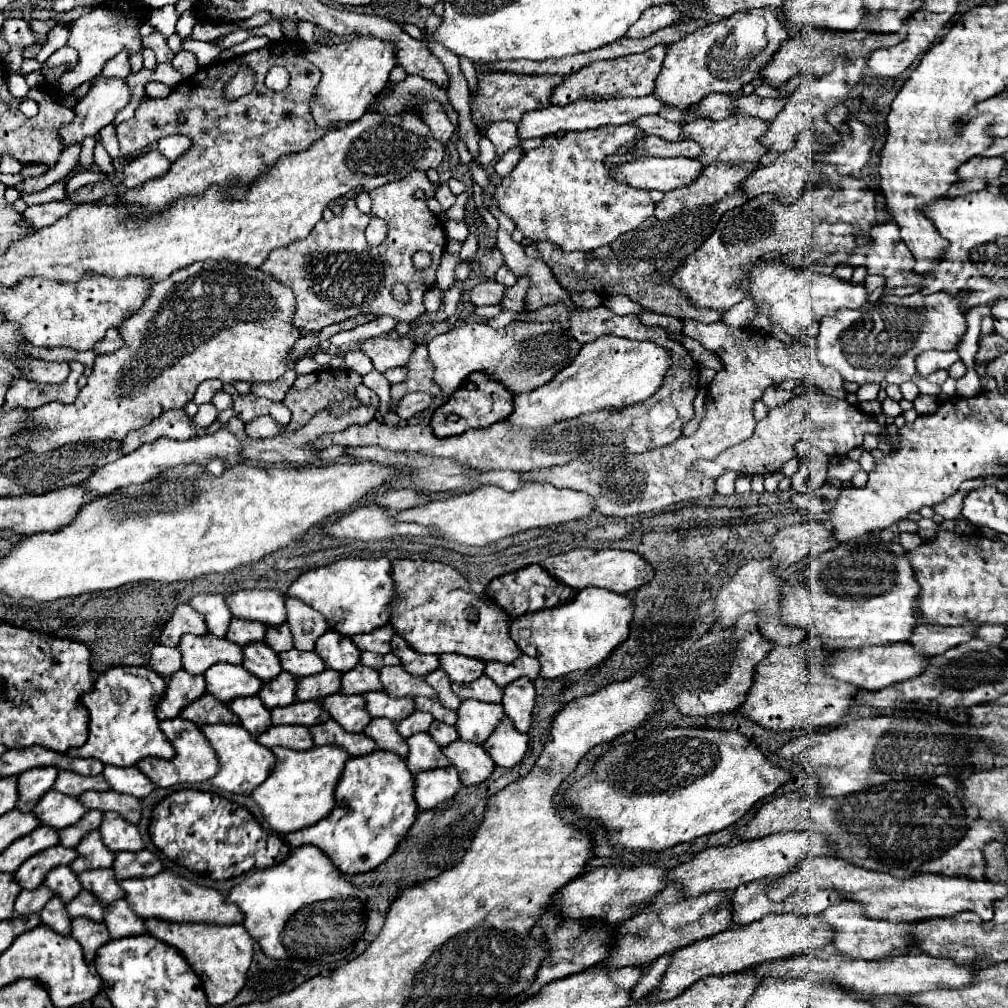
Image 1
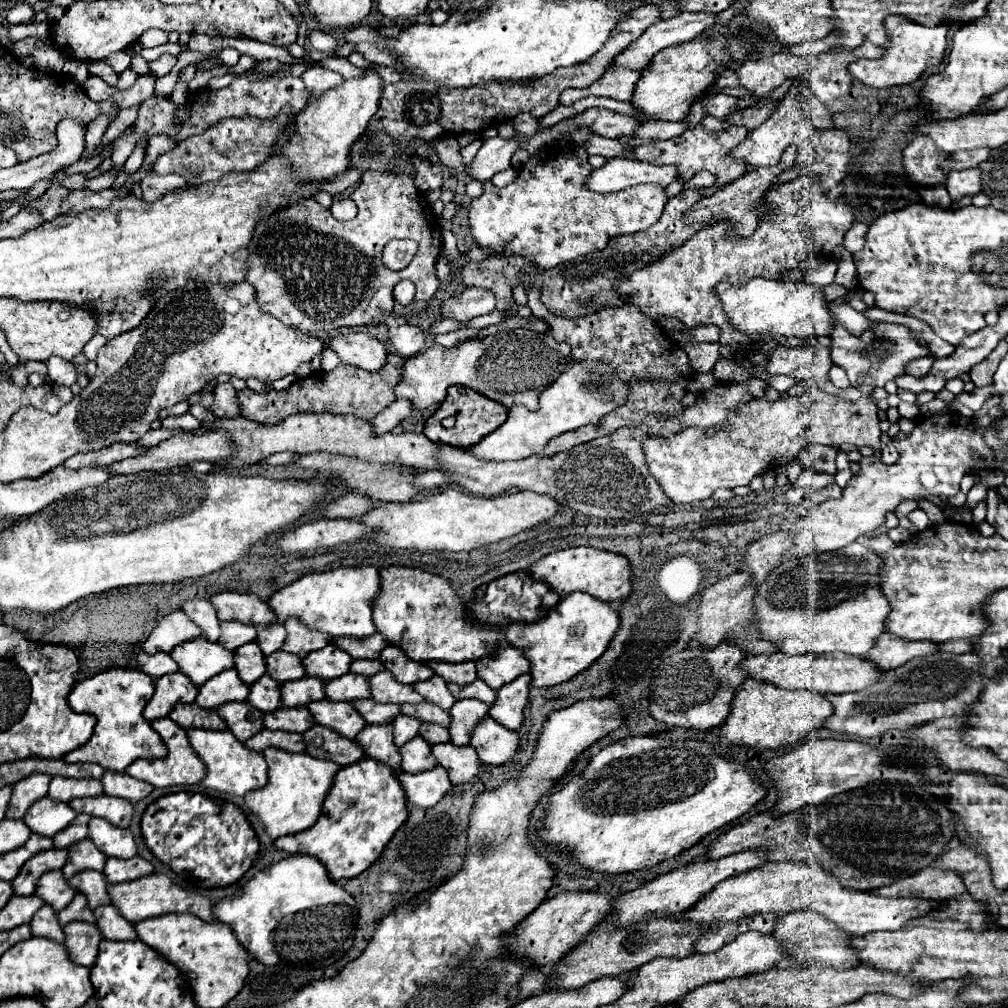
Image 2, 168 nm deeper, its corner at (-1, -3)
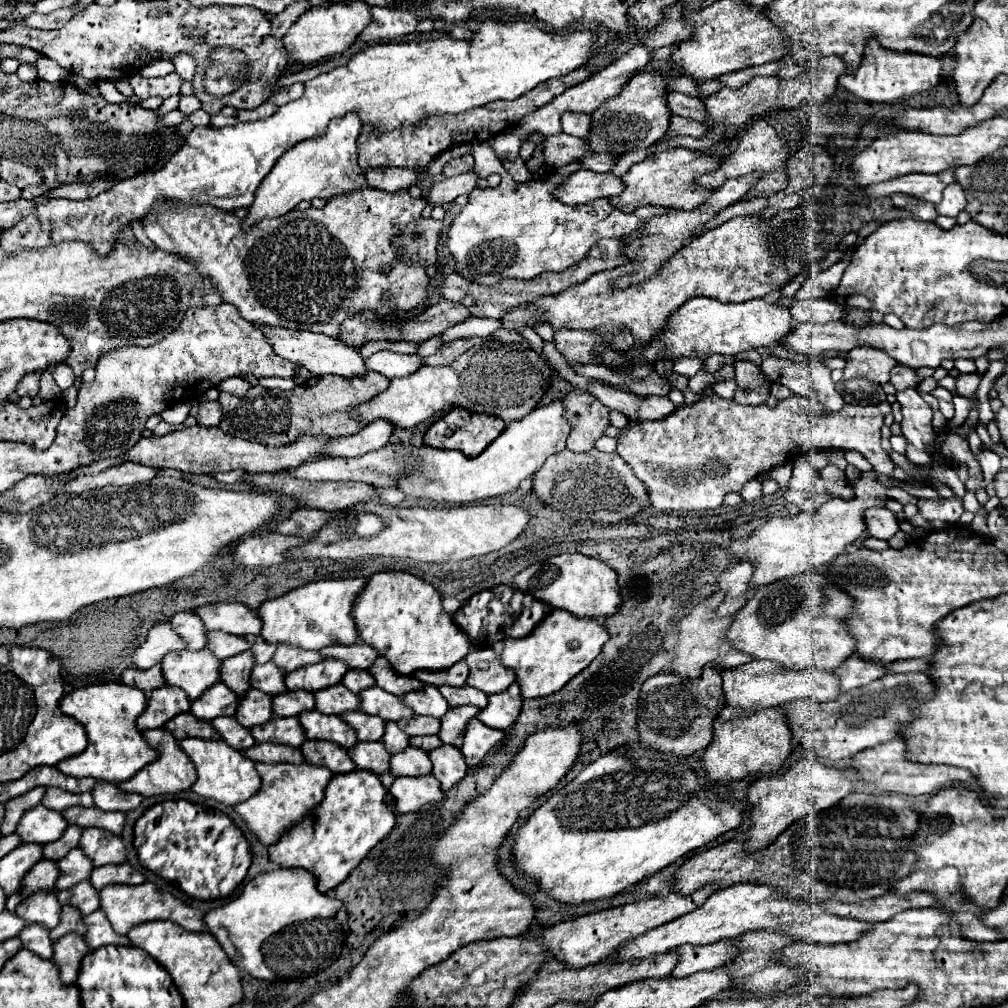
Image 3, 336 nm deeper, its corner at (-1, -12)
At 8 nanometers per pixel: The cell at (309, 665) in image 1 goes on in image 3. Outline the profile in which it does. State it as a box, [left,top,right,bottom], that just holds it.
[250,662,286,696]

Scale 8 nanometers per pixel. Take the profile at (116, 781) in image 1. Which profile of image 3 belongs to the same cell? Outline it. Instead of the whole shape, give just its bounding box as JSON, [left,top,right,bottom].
[92,780,144,812]

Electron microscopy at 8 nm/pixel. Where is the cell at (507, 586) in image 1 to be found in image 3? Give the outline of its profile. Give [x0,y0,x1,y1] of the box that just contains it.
[452,586,550,646]

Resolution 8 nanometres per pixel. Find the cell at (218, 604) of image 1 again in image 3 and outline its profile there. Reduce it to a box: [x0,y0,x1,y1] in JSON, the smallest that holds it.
[170,612,206,650]

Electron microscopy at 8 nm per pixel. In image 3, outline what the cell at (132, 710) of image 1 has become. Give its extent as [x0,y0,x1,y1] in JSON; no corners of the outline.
[56,684,158,782]

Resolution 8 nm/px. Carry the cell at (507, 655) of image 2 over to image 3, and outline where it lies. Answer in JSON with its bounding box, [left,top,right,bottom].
[466,646,516,694]

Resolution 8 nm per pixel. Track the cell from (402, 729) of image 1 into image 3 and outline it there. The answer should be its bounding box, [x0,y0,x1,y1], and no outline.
[382,722,408,754]

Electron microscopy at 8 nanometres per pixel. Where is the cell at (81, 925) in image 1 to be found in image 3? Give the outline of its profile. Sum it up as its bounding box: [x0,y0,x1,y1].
[52,934,88,984]

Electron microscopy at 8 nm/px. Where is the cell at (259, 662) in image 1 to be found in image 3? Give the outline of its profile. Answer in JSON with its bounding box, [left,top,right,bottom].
[220,650,254,696]

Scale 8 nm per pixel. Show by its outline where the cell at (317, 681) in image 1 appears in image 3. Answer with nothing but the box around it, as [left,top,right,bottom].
[272,690,314,716]

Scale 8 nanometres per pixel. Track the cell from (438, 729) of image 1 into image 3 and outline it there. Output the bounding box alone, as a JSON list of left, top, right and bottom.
[410,736,442,752]

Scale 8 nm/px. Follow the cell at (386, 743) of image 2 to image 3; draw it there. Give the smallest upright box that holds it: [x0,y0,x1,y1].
[352,742,394,788]

